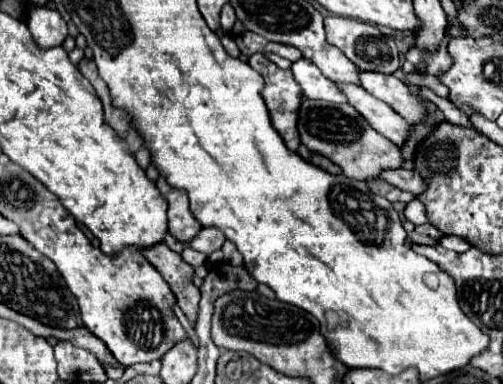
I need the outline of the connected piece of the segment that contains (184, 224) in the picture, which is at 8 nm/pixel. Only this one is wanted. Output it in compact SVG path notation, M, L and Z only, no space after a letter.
M162 175L158 177L156 185L158 185L160 193L170 203L170 207L168 207L168 229L170 229L170 235L174 235L182 243L188 243L202 229L202 225L190 213L186 193L182 189L170 187Z

